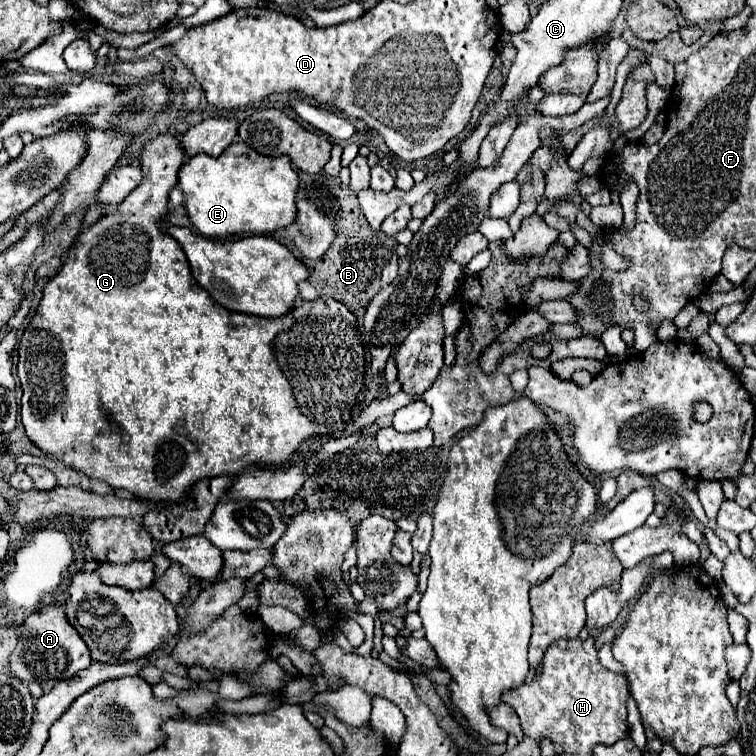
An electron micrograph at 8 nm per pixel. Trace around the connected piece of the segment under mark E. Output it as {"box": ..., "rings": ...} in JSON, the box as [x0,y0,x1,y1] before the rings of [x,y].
{"box":[177,142,297,238],"rings":[[[233,142],[219,158],[197,154],[181,170],[177,186],[185,194],[185,208],[193,226],[209,238],[249,236],[273,232],[295,220],[297,174],[287,156],[259,156],[247,144]]]}

